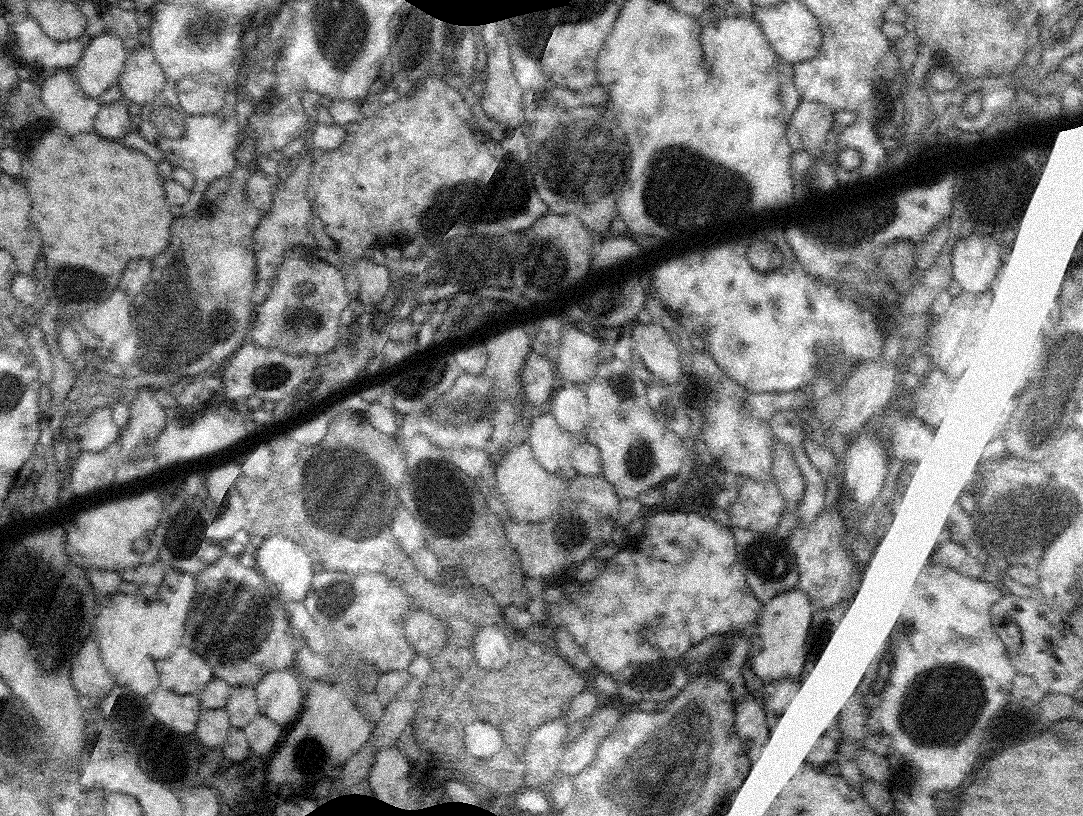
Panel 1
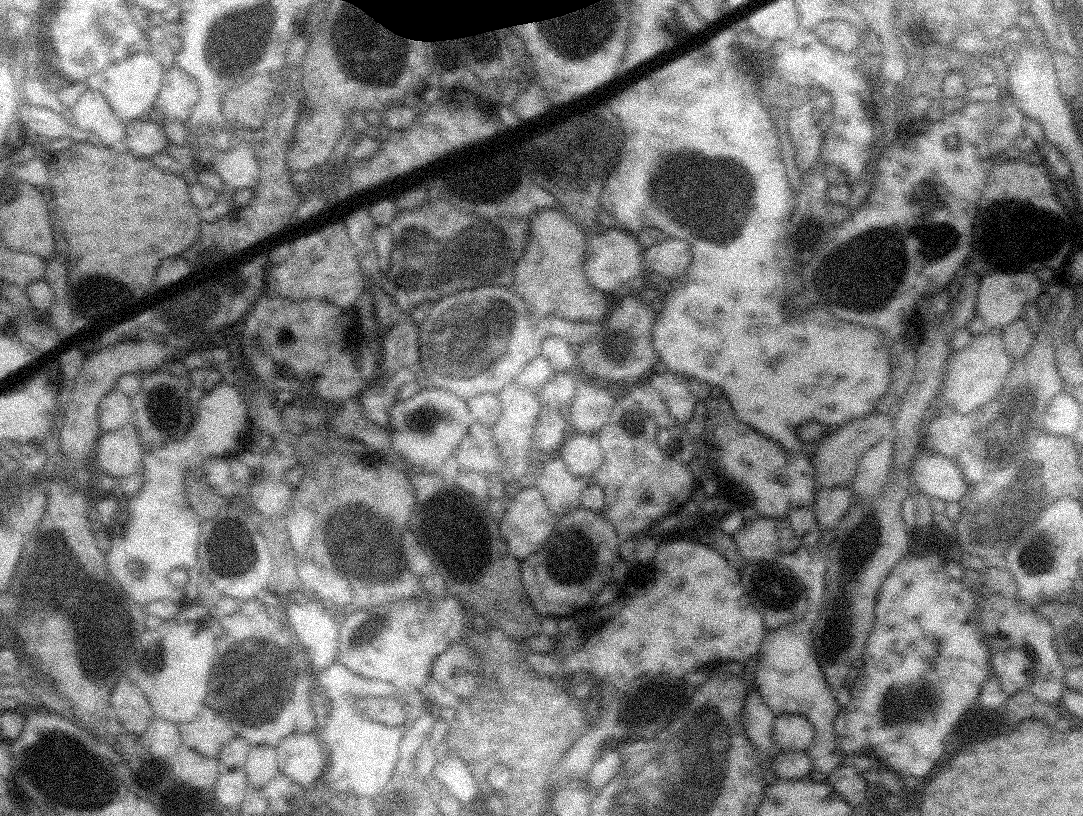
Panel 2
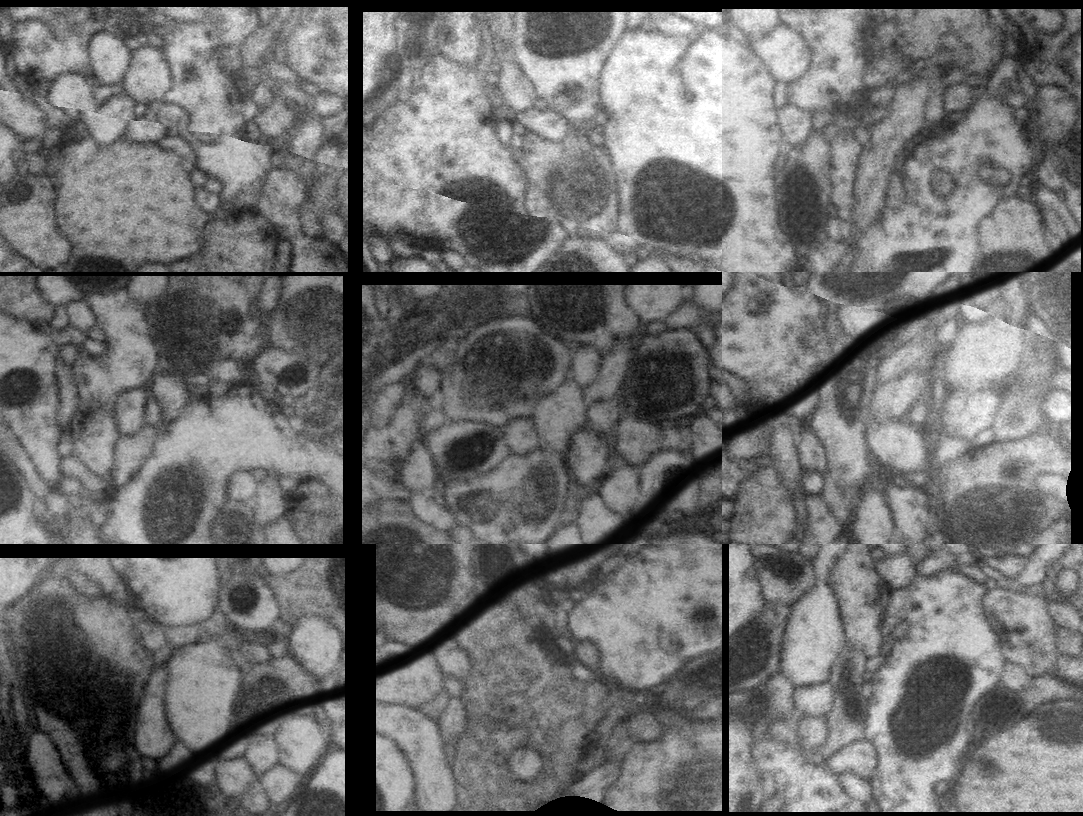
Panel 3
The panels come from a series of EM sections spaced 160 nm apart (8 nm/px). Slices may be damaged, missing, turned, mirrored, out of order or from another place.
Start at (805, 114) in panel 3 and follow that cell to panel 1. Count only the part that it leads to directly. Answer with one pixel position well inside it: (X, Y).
(813, 121)

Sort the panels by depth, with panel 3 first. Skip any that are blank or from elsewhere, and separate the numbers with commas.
3, 1, 2

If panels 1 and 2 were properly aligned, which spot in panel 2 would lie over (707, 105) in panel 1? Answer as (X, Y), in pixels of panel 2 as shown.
(697, 90)

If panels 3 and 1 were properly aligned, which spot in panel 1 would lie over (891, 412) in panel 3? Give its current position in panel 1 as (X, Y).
(878, 383)

